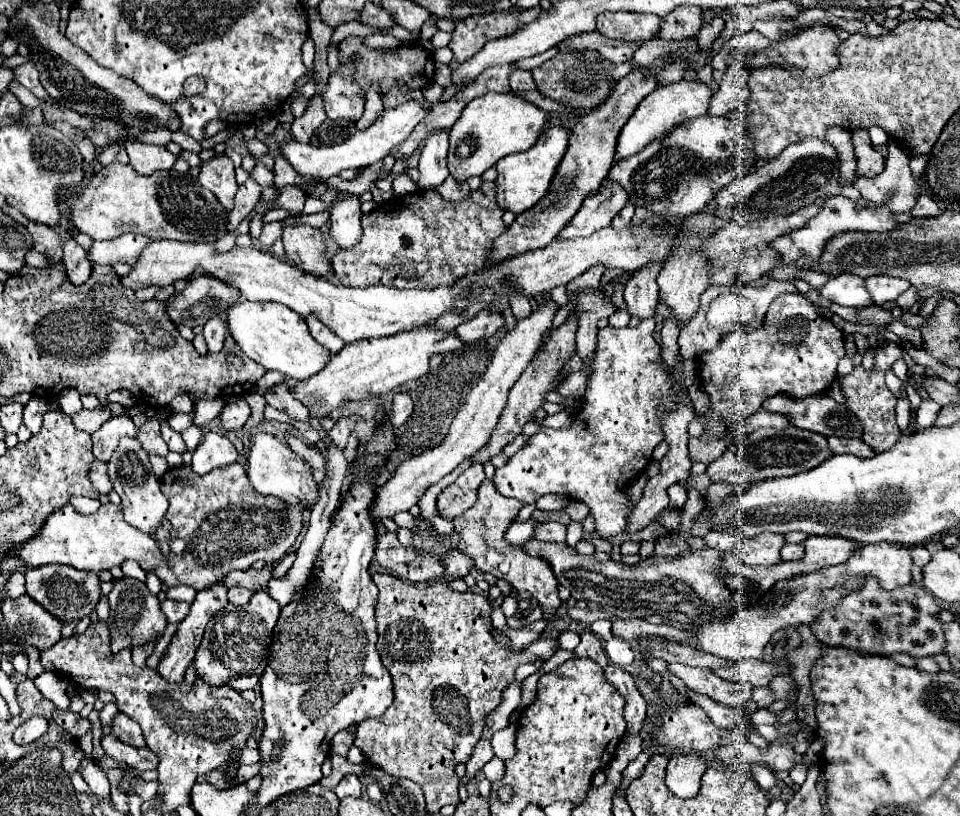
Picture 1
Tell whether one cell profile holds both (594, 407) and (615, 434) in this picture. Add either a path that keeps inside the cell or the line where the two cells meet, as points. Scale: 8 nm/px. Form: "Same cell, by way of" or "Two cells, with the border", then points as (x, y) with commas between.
Same cell, by way of (599, 424)

